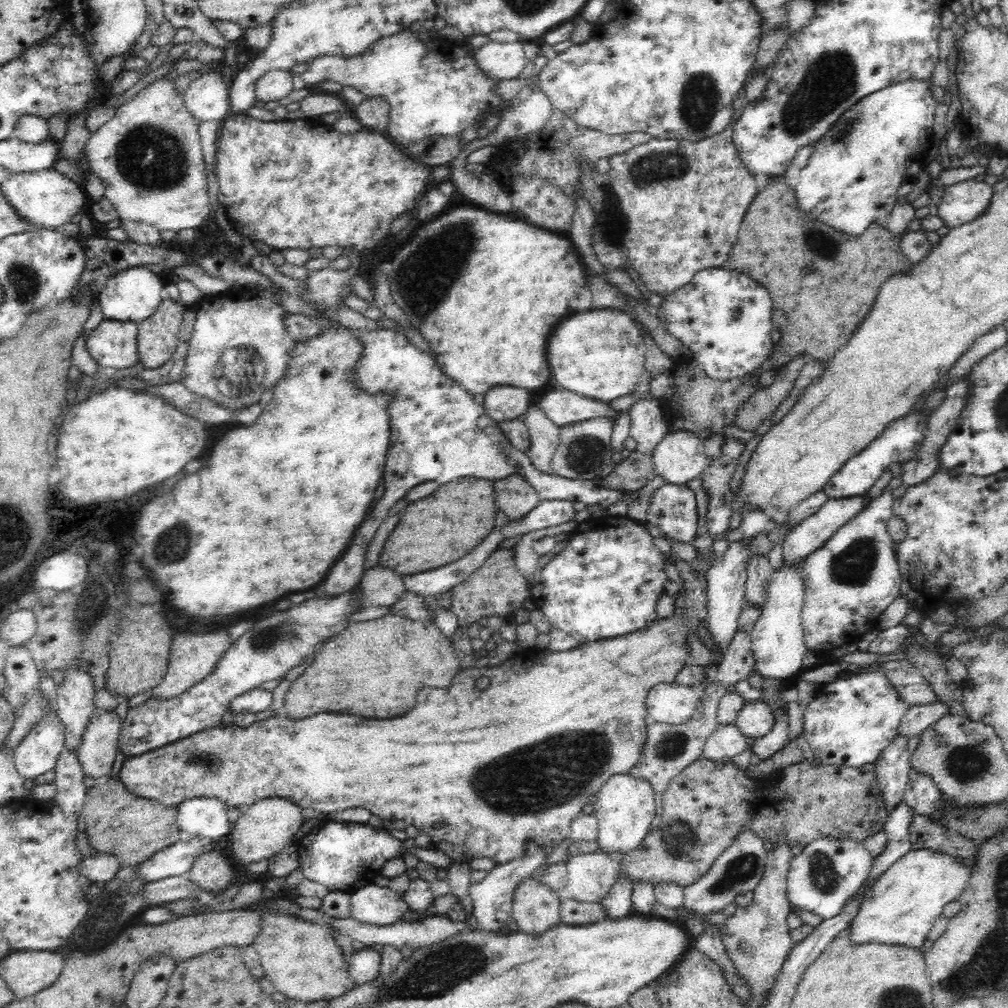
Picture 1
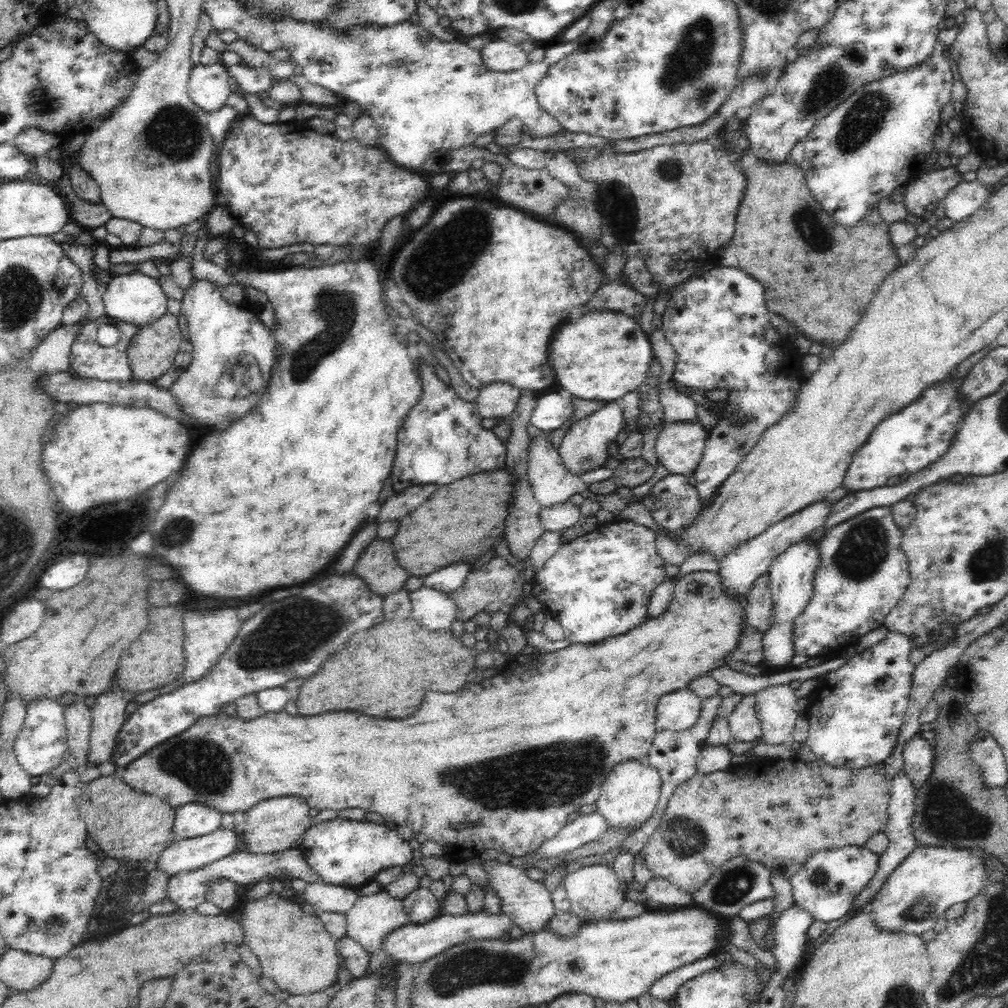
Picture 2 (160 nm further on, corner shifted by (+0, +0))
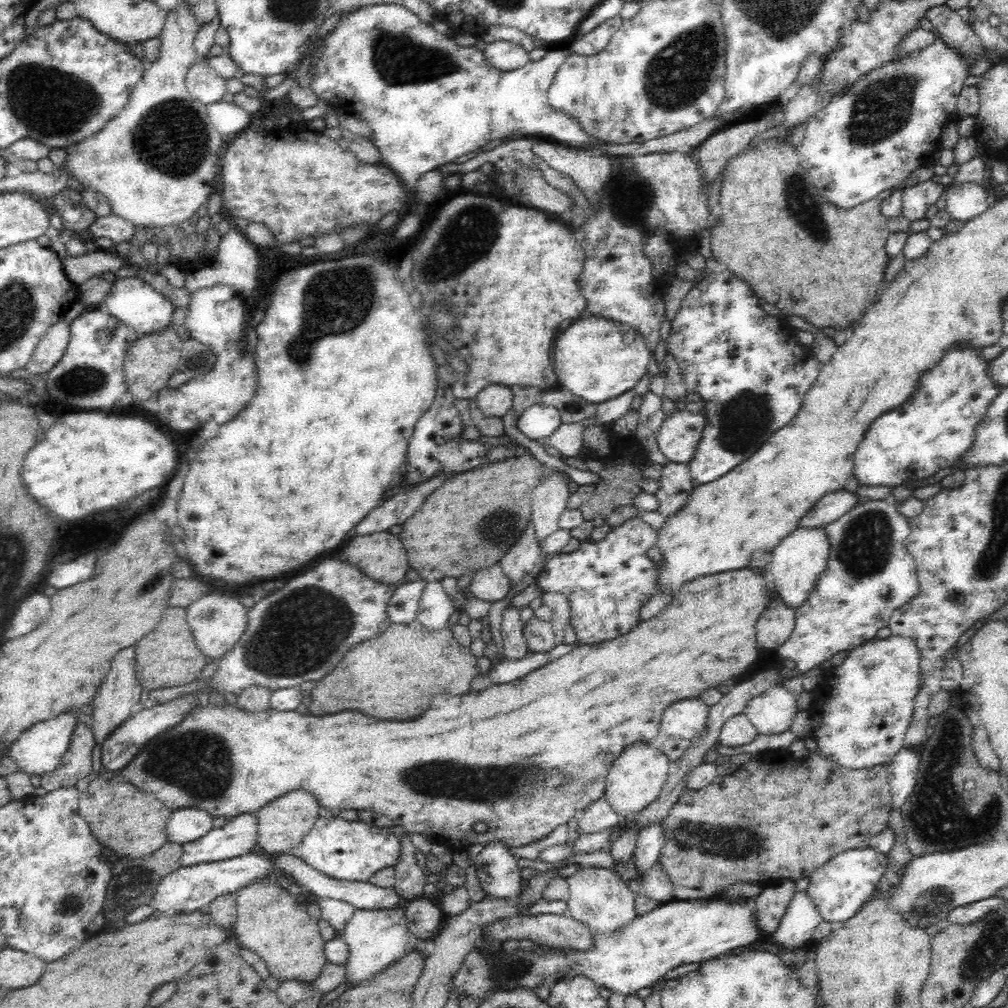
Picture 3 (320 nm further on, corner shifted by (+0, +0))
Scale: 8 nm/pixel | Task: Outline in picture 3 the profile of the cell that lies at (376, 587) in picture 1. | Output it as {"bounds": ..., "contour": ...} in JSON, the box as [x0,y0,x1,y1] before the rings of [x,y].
{"bounds":[342,531,410,586],"contour":[[[380,531],[356,536],[342,544],[344,559],[357,566],[372,579],[396,586],[406,582],[404,578],[410,568],[408,553],[402,539],[390,531]]]}

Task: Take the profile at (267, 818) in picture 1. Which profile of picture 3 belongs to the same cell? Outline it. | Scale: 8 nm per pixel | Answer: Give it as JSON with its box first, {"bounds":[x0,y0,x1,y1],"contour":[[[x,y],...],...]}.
{"bounds":[257,790,321,853],"contour":[[[294,790],[290,794],[275,798],[266,806],[257,810],[258,817],[258,840],[257,844],[264,852],[283,852],[288,853],[298,846],[302,839],[310,832],[317,818],[320,817],[321,806],[314,794],[306,790]]]}

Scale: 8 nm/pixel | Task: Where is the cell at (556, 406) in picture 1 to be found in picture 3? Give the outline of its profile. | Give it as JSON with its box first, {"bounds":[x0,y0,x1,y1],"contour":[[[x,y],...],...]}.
{"bounds":[516,403,562,442],"contour":[[[538,403],[519,414],[516,428],[530,440],[539,442],[542,438],[552,436],[558,430],[560,423],[562,419],[556,408]]]}

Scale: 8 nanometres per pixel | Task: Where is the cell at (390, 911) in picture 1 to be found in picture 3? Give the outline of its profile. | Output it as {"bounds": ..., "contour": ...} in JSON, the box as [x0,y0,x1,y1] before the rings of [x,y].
{"bounds":[340,906,418,988],"contour":[[[397,906],[386,910],[355,910],[340,938],[349,948],[349,955],[344,964],[347,988],[370,982],[376,974],[406,956],[418,942],[410,933],[405,909]]]}

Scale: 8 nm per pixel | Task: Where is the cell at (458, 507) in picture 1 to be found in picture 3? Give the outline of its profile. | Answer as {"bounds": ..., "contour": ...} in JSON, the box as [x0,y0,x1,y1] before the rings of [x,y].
{"bounds":[398,451,546,582],"contour":[[[524,451],[514,458],[486,464],[478,470],[462,472],[446,480],[438,490],[434,490],[426,498],[420,510],[402,524],[398,536],[408,553],[410,568],[414,568],[426,582],[432,582],[448,576],[457,579],[468,572],[476,573],[499,562],[506,550],[522,534],[522,530],[526,530],[526,524],[531,522],[532,492],[538,486],[538,480],[546,478],[546,468],[546,465],[540,463],[528,451]]]}

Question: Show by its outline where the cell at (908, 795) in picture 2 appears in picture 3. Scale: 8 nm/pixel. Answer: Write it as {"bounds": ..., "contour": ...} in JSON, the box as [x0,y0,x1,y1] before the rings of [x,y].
{"bounds":[889,747,921,810],"contour":[[[902,747],[892,759],[892,762],[889,762],[889,784],[891,785],[891,794],[892,794],[892,808],[900,810],[903,802],[910,797],[912,790],[914,790],[914,784],[917,780],[917,772],[919,769],[919,764],[921,761],[921,754],[918,749],[914,747]]]}

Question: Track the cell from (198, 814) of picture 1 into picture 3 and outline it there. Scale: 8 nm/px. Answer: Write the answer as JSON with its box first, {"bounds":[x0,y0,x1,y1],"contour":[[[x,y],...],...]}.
{"bounds":[166,807,214,845],"contour":[[[180,807],[170,814],[166,825],[167,842],[177,845],[202,838],[214,828],[213,816],[192,807]]]}

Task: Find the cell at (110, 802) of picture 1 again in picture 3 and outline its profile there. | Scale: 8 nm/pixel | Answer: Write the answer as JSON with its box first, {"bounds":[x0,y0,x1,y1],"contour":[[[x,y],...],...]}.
{"bounds":[79,770,170,859],"contour":[[[102,770],[102,774],[88,784],[79,797],[79,813],[100,844],[108,846],[123,859],[154,854],[167,843],[164,828],[170,818],[170,810],[164,808],[152,794],[139,790],[114,772]]]}

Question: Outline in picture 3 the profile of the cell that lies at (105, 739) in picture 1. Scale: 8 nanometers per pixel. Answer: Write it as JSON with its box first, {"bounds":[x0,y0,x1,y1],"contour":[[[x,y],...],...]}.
{"bounds":[91,645,143,744],"contour":[[[133,645],[118,651],[114,656],[109,672],[91,702],[94,707],[91,718],[94,721],[92,729],[96,743],[102,744],[114,730],[117,730],[136,712],[142,692],[143,686],[137,678],[137,648]]]}

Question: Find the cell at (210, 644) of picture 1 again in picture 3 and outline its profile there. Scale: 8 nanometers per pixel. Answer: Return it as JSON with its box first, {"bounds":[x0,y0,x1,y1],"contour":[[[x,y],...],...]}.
{"bounds":[186,592,249,662],"contour":[[[211,592],[186,608],[187,621],[194,633],[197,648],[209,659],[218,662],[237,644],[248,626],[249,608],[238,597],[226,592]]]}

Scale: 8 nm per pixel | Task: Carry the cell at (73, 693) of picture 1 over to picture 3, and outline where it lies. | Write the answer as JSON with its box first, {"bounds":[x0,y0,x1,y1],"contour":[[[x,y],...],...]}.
{"bounds":[40,723,95,793],"contour":[[[79,723],[72,732],[70,746],[61,758],[60,766],[52,772],[45,772],[40,787],[47,793],[63,788],[74,787],[78,780],[92,773],[92,749],[95,745],[93,729]]]}

